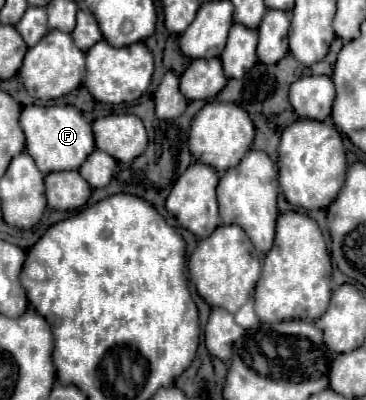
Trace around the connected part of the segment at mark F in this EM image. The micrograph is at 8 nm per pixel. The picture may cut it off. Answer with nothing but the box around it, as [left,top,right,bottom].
[20,106,94,174]

